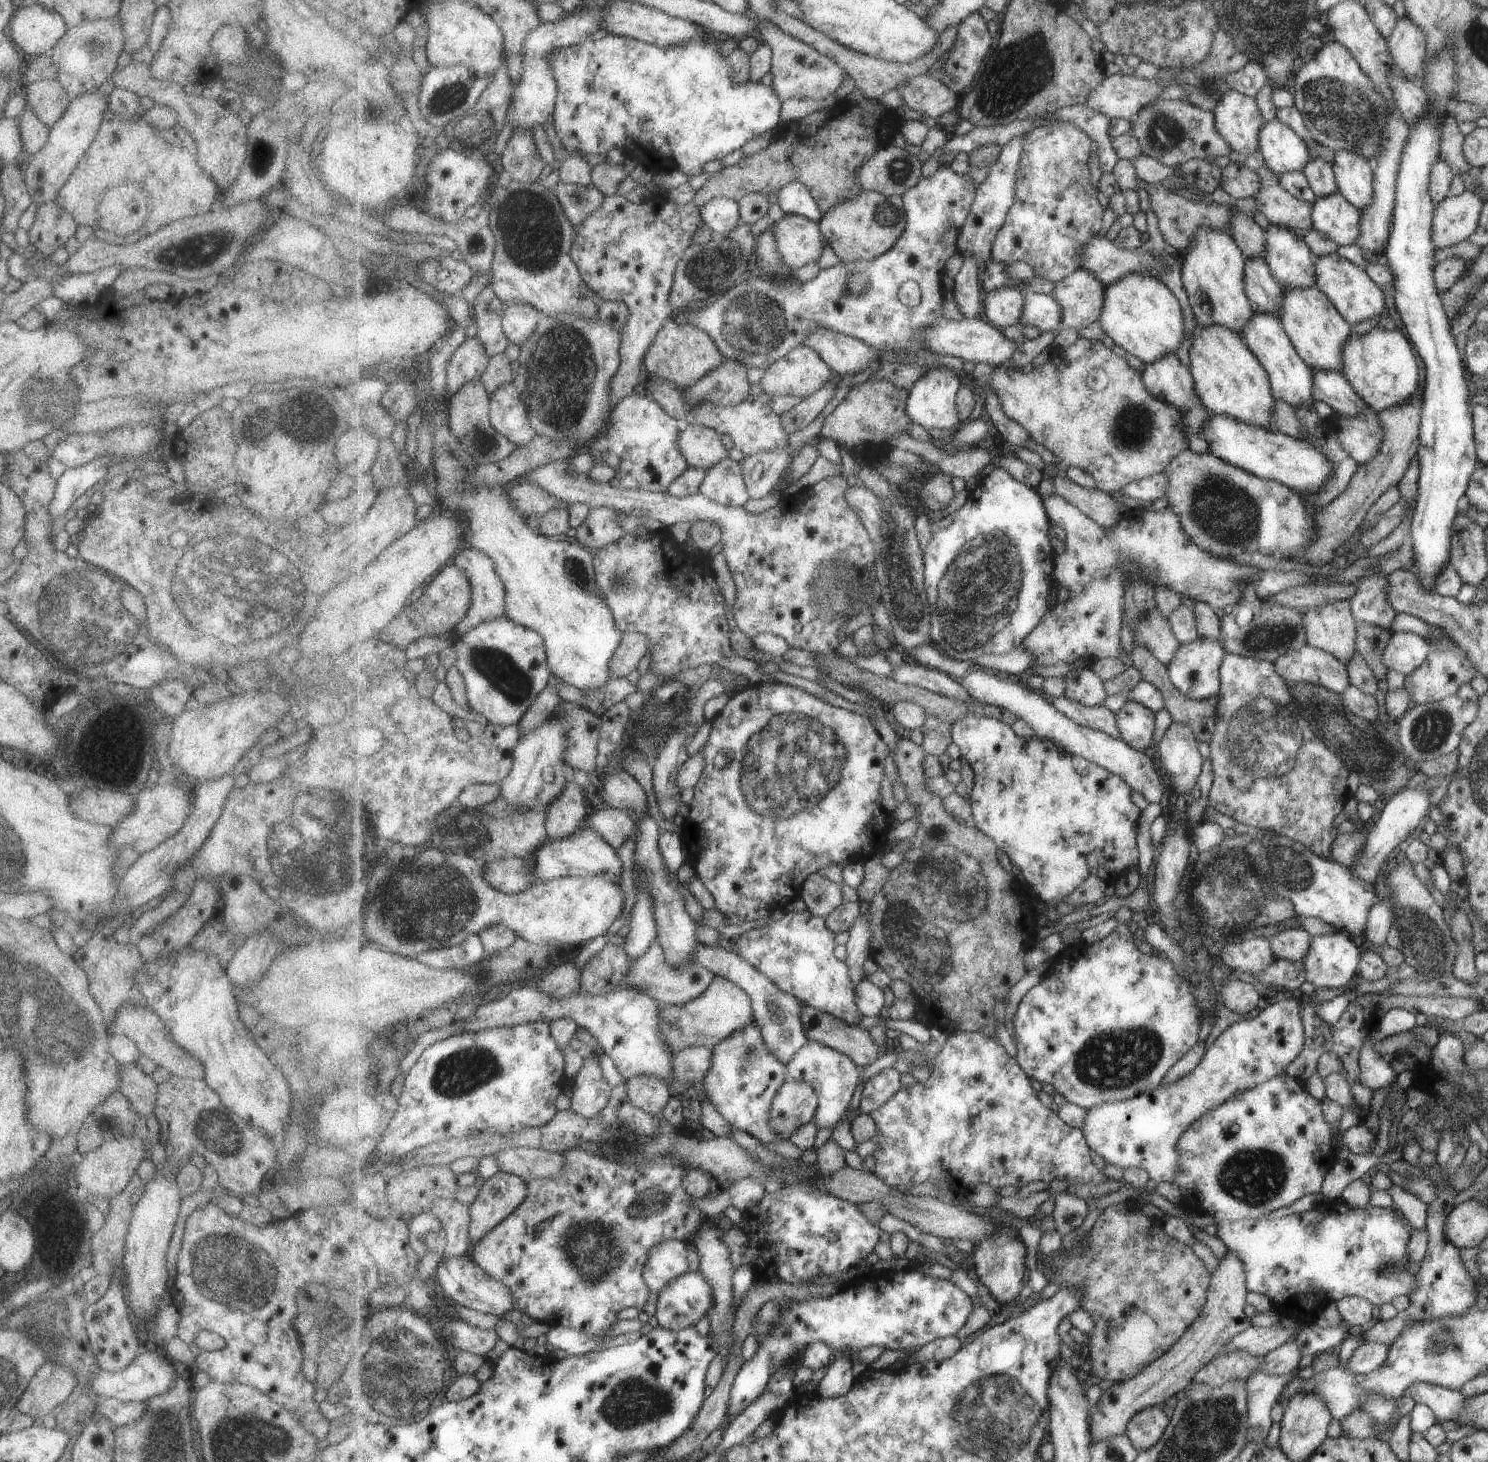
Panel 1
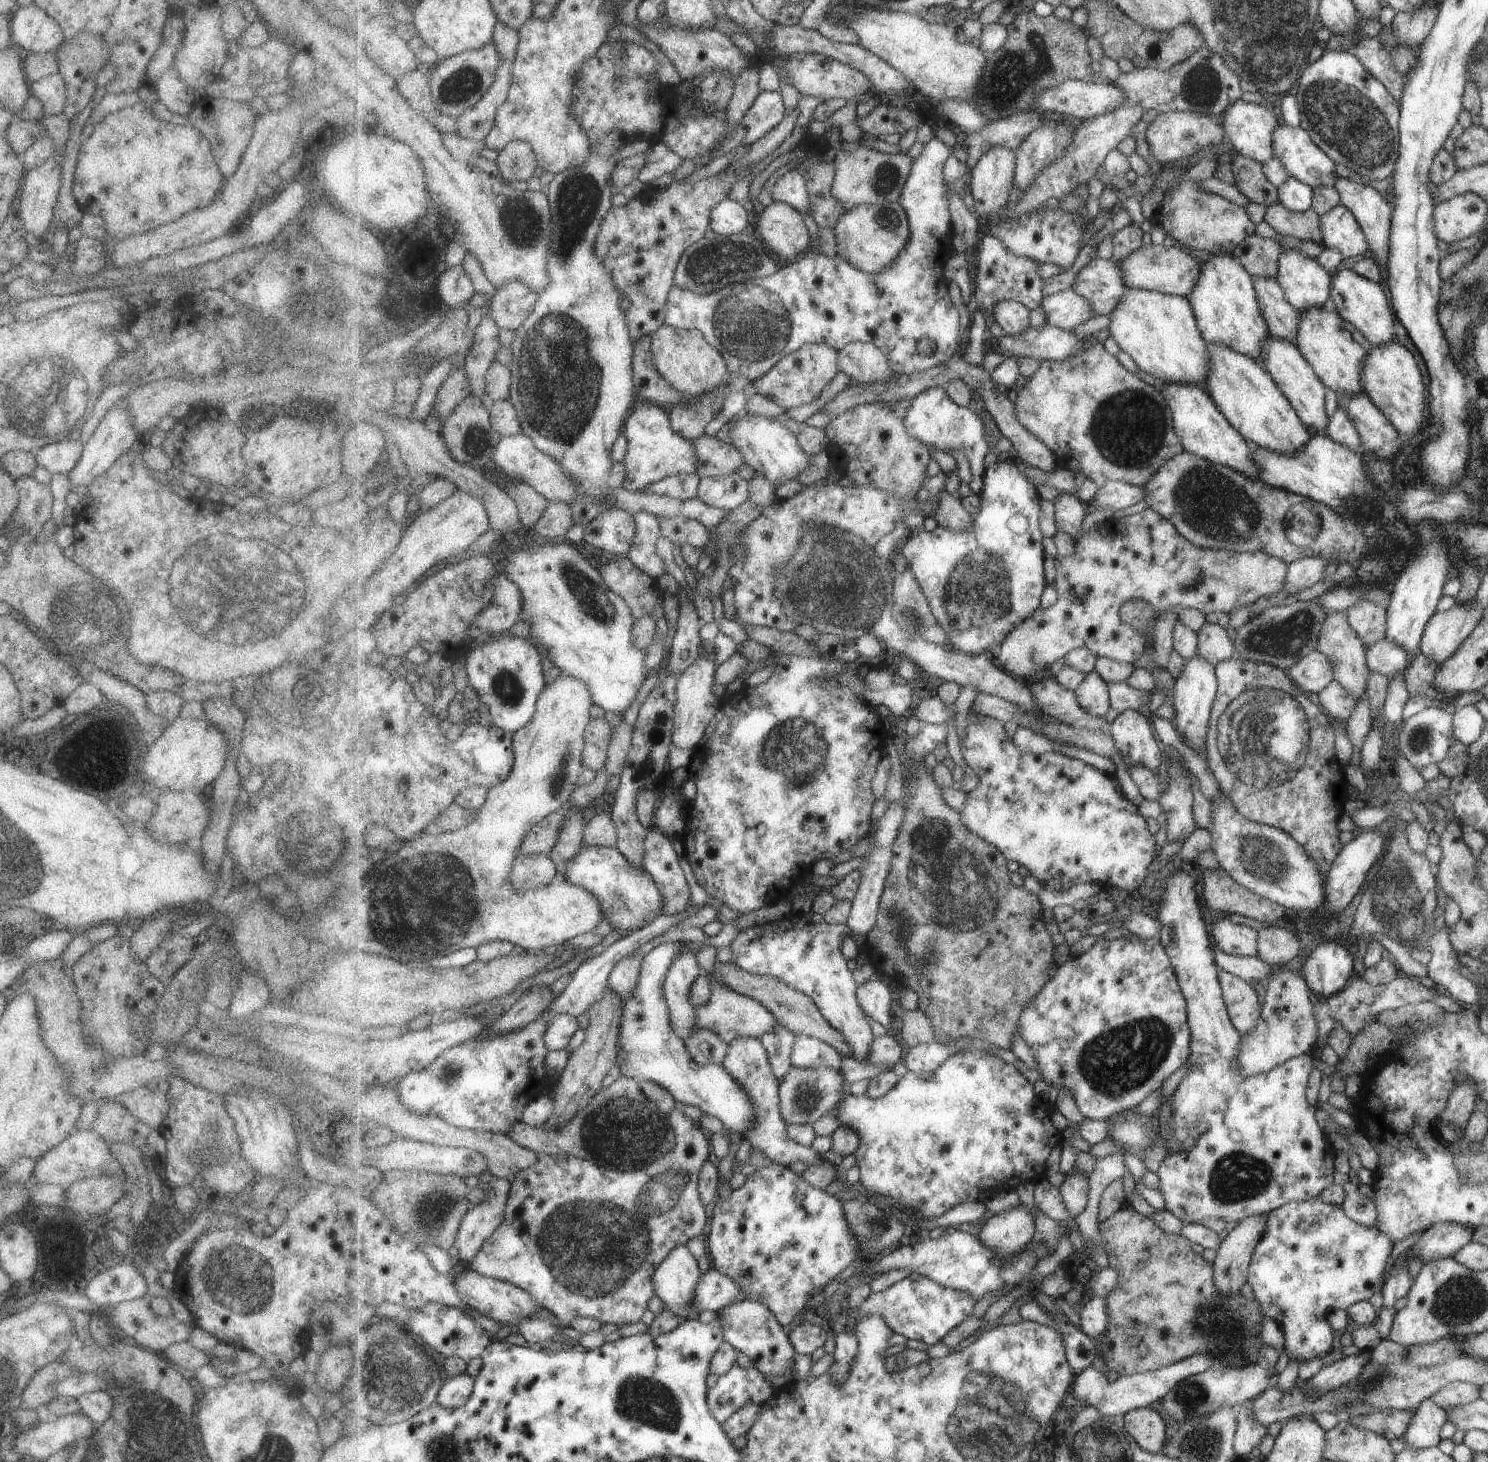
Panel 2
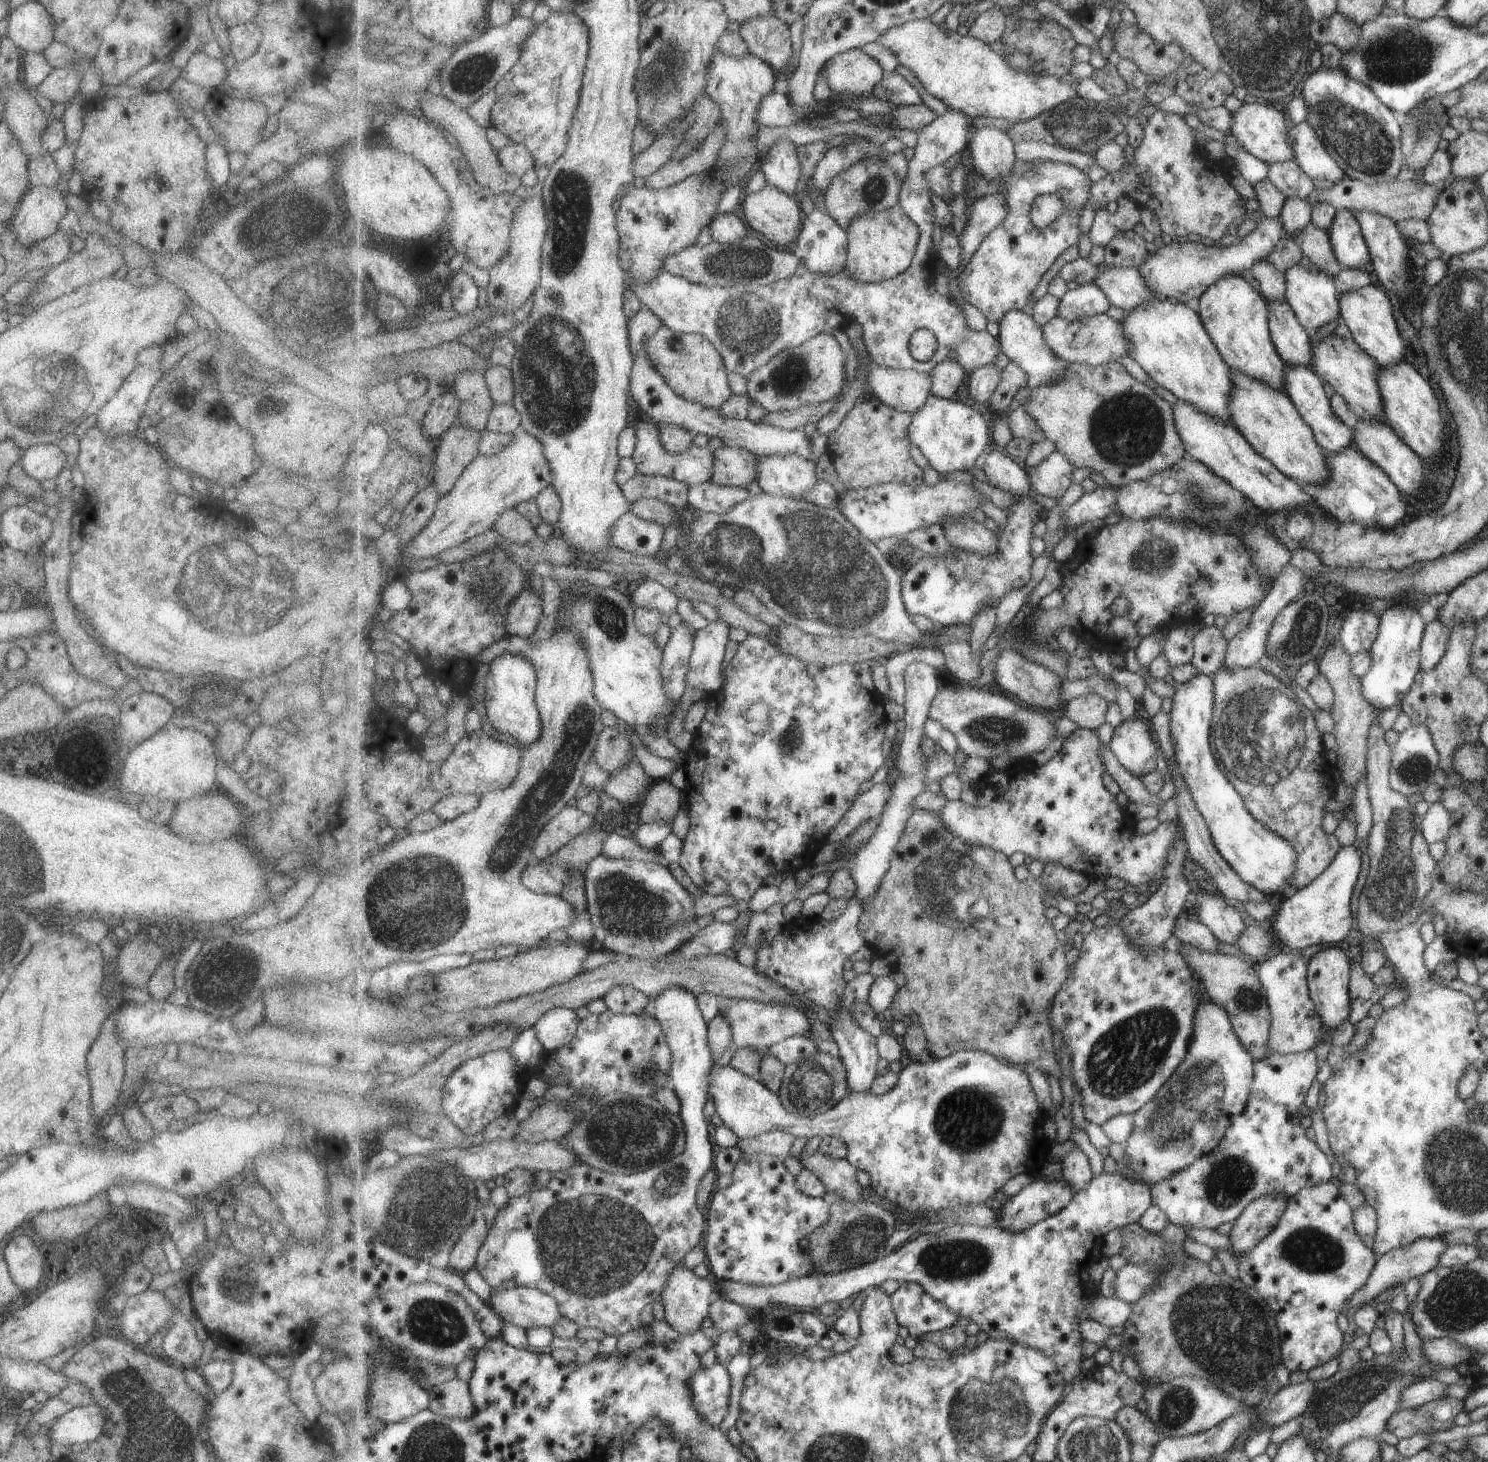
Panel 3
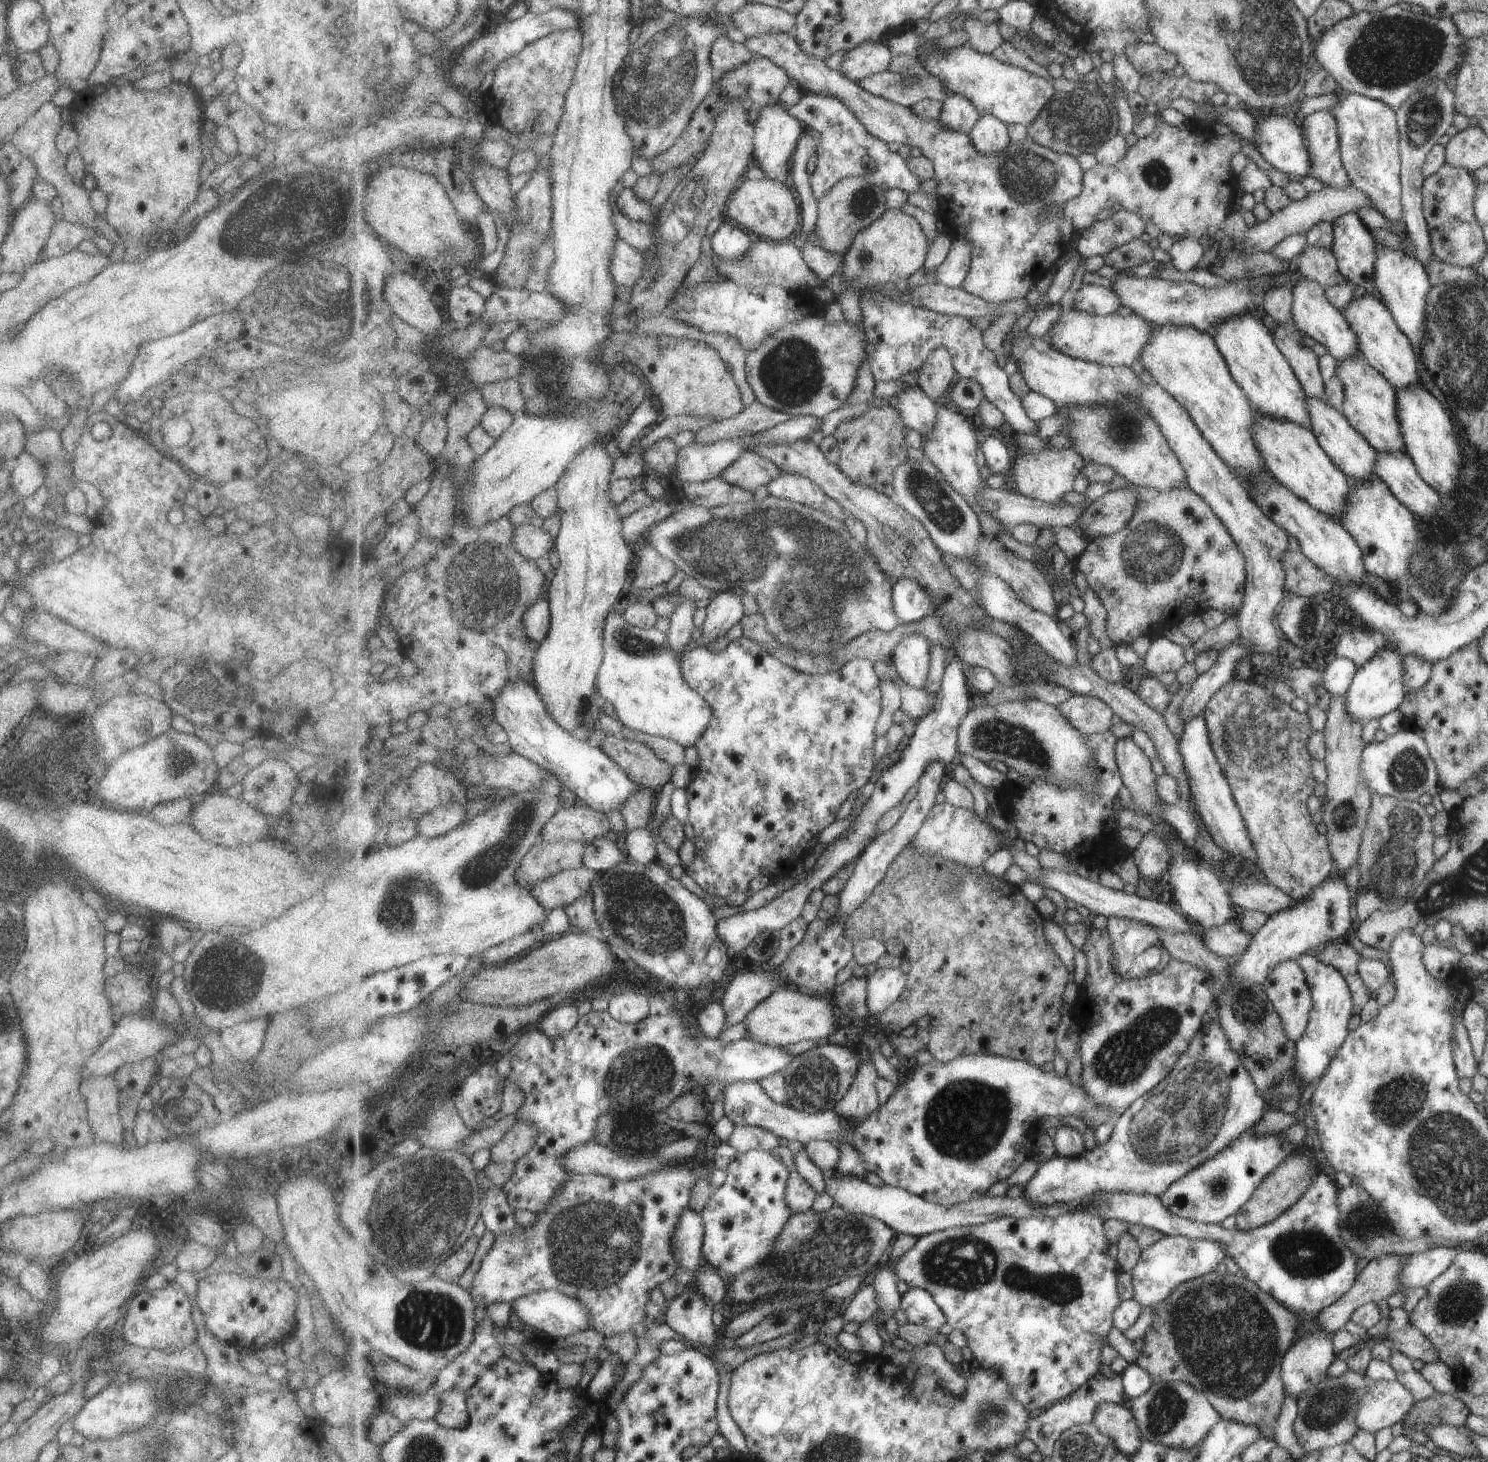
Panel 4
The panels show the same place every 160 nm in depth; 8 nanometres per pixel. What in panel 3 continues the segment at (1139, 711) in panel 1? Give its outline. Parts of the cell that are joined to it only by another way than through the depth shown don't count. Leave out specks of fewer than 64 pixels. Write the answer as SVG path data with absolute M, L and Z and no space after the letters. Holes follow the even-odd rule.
M1137 715L1115 729L1109 746L1137 777L1143 778L1158 768L1158 744L1148 723Z

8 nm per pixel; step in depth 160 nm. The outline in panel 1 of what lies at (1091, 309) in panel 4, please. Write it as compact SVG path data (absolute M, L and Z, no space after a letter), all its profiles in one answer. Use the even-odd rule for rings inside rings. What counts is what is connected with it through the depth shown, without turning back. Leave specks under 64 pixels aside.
M1026 293L1026 308L1022 324L1040 328L1043 332L1056 332L1064 324L1064 306L1058 296L1041 293Z

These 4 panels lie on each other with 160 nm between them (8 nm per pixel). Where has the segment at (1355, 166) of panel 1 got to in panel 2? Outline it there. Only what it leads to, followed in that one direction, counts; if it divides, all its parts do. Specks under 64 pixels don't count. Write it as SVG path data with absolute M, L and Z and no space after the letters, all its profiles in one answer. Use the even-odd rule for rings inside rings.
M1338 176L1334 187L1340 193L1341 204L1357 217L1368 240L1369 250L1385 263L1389 255L1393 204L1378 190L1362 182Z

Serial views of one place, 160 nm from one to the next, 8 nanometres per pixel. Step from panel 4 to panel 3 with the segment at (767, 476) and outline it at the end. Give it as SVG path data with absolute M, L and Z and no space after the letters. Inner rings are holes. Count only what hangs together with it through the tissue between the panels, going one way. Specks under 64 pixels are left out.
M725 445L716 452L711 481L724 486L747 487L760 476L761 458L751 450Z

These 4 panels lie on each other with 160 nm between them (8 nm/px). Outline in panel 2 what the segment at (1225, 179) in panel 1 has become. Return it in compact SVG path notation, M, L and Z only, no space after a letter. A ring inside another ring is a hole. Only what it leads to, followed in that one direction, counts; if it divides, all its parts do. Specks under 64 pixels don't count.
M1237 154L1230 163L1234 173L1233 184L1251 202L1269 207L1279 202L1278 189L1266 178L1261 164Z

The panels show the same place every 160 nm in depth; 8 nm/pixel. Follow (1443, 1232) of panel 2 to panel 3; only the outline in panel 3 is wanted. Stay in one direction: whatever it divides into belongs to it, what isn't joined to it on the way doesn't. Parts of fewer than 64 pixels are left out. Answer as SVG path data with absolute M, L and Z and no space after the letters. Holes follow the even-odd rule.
M1436 1235L1432 1238L1422 1237L1421 1239L1416 1239L1413 1243L1395 1248L1382 1255L1381 1259L1377 1261L1377 1264L1373 1268L1373 1272L1369 1276L1367 1283L1350 1298L1343 1309L1344 1312L1354 1310L1366 1303L1375 1303L1375 1298L1390 1287L1405 1283L1414 1277L1422 1278L1425 1272L1428 1272L1437 1265L1439 1256L1443 1250L1446 1250L1446 1247L1448 1246L1442 1241L1442 1236Z

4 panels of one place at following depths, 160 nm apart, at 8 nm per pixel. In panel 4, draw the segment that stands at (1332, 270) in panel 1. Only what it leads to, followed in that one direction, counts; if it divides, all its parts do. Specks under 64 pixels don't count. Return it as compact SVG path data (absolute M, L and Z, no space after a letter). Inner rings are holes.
M1370 288L1364 296L1354 298L1349 304L1346 304L1346 307L1342 308L1342 312L1349 321L1350 328L1357 333L1361 353L1377 372L1382 373L1382 376L1389 380L1390 385L1397 392L1410 384L1421 382L1416 368L1416 356L1408 342L1408 337L1405 332L1402 332L1396 318L1389 312L1389 308L1386 308L1378 298L1374 298L1373 288Z

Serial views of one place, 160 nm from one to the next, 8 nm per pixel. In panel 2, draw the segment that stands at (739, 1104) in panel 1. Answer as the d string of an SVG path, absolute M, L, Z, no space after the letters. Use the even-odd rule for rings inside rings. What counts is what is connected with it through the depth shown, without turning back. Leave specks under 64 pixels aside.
M740 1037L730 1045L730 1050L723 1064L734 1078L748 1091L757 1109L757 1119L745 1136L751 1139L753 1148L761 1150L768 1161L791 1167L797 1162L807 1162L810 1166L827 1163L820 1157L820 1152L812 1146L800 1144L789 1135L789 1124L783 1115L781 1084L782 1080L775 1073L769 1049L760 1038Z

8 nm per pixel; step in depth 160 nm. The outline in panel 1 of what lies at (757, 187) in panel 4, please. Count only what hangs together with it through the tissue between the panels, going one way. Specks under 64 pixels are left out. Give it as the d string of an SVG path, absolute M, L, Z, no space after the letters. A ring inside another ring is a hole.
M786 214L780 222L774 222L773 229L778 238L778 250L791 270L800 270L810 262L819 262L824 256L827 239L820 223L798 214Z

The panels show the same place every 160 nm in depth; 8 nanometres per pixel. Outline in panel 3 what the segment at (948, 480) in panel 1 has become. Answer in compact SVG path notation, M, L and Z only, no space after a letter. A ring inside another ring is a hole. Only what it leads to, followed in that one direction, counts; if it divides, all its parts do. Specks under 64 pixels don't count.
M968 517L959 523L948 523L944 532L949 542L958 549L970 549L989 555L999 551L996 532L989 530L983 523Z

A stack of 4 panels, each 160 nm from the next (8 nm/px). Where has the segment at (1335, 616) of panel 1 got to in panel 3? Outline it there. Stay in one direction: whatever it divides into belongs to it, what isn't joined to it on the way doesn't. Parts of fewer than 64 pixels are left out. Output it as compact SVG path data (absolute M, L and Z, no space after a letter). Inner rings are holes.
M1337 640L1326 647L1325 655L1319 662L1319 671L1328 679L1334 691L1334 702L1330 714L1335 722L1334 736L1339 746L1336 753L1337 762L1334 766L1341 772L1341 783L1344 785L1356 785L1359 778L1364 775L1366 777L1369 728L1376 716L1373 704L1363 695L1361 677L1357 677L1351 671L1353 668L1351 658L1351 654Z

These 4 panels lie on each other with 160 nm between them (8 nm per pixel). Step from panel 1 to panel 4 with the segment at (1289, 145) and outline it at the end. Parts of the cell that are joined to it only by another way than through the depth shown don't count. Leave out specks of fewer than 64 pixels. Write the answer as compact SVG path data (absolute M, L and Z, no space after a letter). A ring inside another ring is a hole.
M1318 110L1304 118L1300 131L1312 162L1308 175L1332 188L1350 186L1348 172L1342 163L1336 118L1328 110Z

